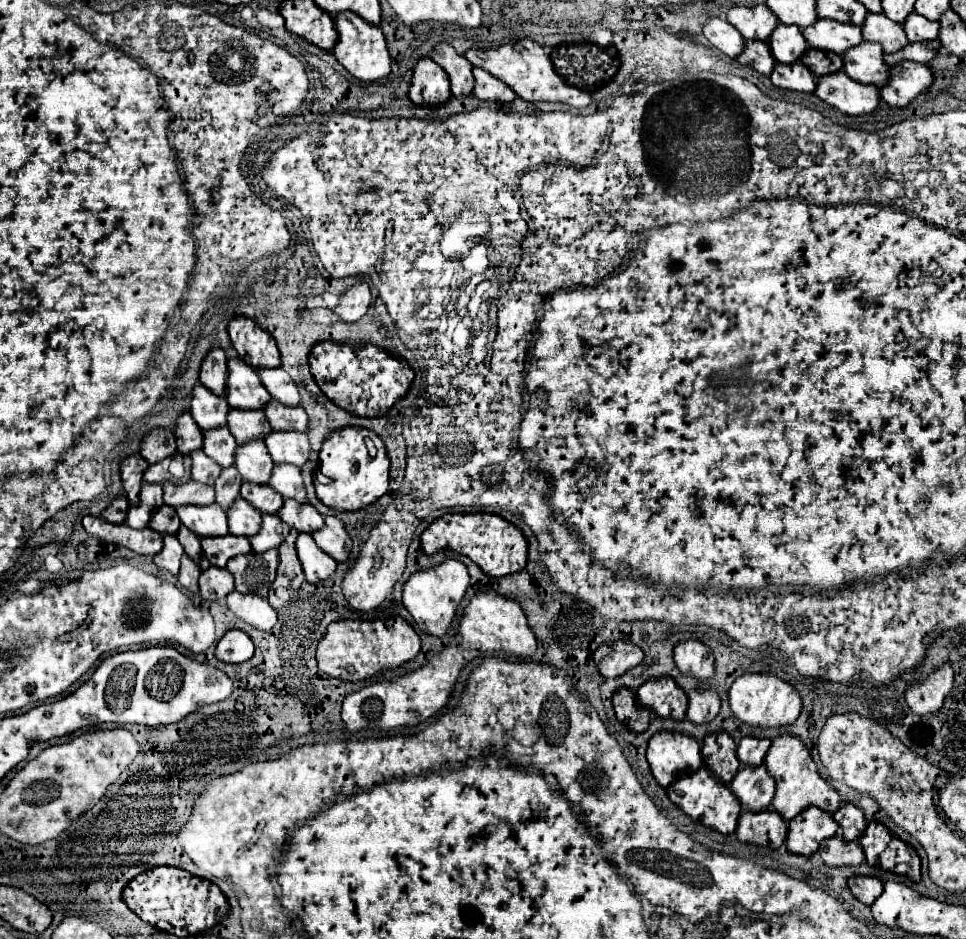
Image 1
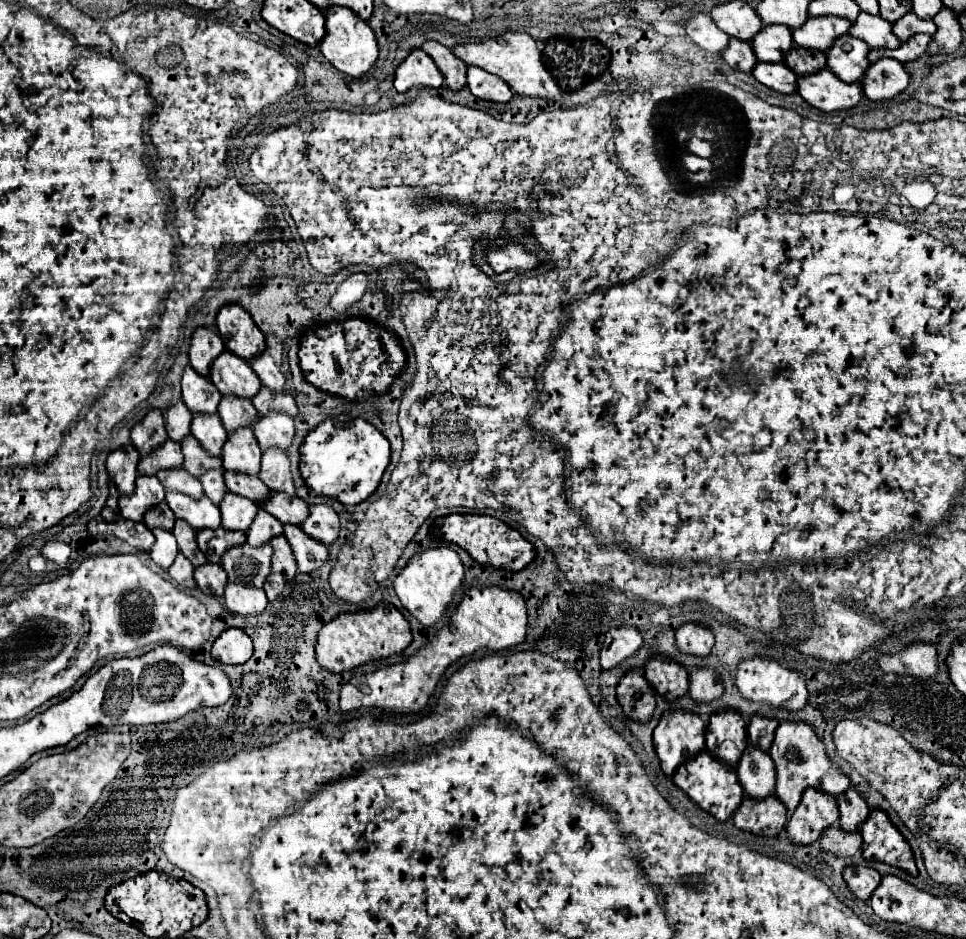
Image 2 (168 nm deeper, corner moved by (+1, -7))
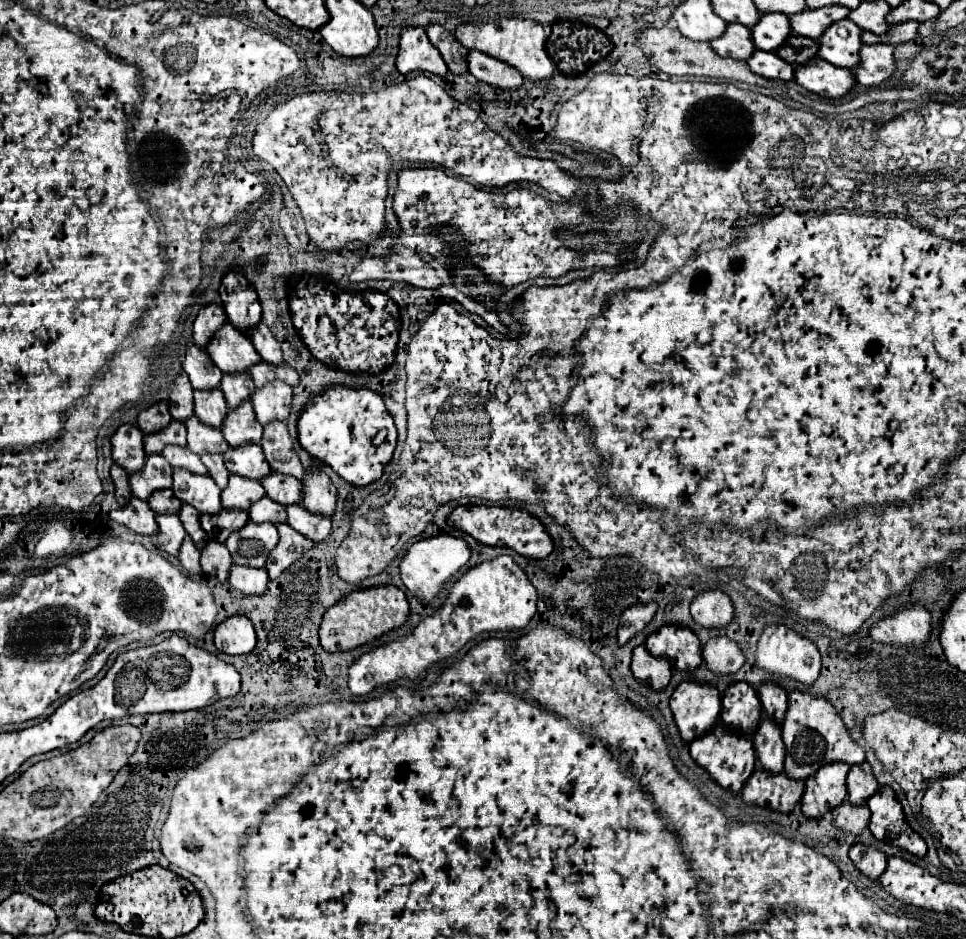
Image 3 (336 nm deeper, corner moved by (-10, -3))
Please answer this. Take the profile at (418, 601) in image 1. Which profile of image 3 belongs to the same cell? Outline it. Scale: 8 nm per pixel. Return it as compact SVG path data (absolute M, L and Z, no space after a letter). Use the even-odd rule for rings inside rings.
M438 535L438 537L418 541L408 549L406 557L400 563L400 575L402 575L406 589L414 597L418 597L424 605L428 605L442 591L444 583L468 563L468 559L470 559L470 549L464 539L450 537L450 535Z

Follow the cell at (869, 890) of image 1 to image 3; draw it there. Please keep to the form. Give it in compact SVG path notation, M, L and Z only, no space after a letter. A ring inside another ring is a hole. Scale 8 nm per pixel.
M860 843L850 849L850 859L870 881L878 881L880 873L886 871L886 863L888 863L888 859L882 851L860 845Z

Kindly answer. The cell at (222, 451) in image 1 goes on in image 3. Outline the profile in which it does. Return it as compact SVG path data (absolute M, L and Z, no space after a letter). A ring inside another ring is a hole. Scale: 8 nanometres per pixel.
M220 389L194 393L194 415L198 415L202 423L222 429L222 421L226 419L226 413L228 413L228 405Z

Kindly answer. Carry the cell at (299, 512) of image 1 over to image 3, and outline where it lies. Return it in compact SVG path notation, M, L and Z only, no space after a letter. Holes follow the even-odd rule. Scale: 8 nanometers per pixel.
M270 473L260 483L266 489L266 495L272 501L278 501L280 505L298 505L298 503L302 503L304 485L302 485L300 479L278 475L278 473Z

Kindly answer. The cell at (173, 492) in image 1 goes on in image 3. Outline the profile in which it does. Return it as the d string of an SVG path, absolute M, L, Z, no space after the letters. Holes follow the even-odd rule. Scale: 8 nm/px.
M166 447L162 451L162 457L166 457L166 461L172 465L172 467L180 467L180 469L188 469L190 473L198 473L198 475L206 475L206 469L204 469L204 463L200 461L198 455L190 453L188 447Z

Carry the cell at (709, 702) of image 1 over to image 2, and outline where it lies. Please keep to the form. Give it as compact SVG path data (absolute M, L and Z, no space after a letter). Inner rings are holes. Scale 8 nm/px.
M693 669L689 673L689 695L699 703L709 703L723 695L721 677L713 669Z

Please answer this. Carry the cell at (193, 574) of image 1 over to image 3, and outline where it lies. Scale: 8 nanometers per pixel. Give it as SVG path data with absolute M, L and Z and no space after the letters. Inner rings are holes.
M186 537L186 539L184 539L178 559L180 559L182 567L184 567L190 575L200 573L200 551L196 549L196 545L192 543L192 539L190 539L190 537Z

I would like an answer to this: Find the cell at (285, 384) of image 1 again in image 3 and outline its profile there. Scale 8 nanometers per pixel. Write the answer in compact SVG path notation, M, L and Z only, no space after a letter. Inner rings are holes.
M258 323L254 327L254 333L248 333L256 351L260 353L260 357L274 365L274 367L282 367L284 365L284 357L282 357L282 349L278 345L278 341L274 339L274 335L270 333L270 329L264 323Z

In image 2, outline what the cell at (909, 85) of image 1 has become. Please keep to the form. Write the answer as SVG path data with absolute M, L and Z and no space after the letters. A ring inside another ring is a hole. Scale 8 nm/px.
M883 57L867 67L861 85L863 85L863 93L871 101L885 101L895 97L909 85L909 75L905 73L903 63Z

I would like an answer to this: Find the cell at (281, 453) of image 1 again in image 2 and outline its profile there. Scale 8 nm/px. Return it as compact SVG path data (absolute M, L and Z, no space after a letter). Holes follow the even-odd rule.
M271 411L267 415L259 413L259 419L251 425L251 429L261 449L267 449L267 445L279 445L281 449L287 449L287 445L291 445L291 437L295 435L293 417L281 411Z

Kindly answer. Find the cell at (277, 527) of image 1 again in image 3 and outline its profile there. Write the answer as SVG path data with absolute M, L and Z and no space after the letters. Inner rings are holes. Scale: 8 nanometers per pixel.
M262 497L260 501L256 501L256 503L250 507L248 515L250 515L250 519L252 519L254 523L266 523L266 521L270 521L270 523L274 523L274 525L286 523L286 509L284 509L280 503L268 499L268 497Z

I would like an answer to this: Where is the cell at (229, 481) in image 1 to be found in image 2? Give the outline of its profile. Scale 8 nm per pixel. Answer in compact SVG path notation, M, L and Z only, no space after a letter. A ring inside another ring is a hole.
M209 469L209 471L203 473L203 477L199 477L199 481L203 485L205 495L215 505L219 505L219 501L223 499L223 493L227 493L227 487L225 487L225 481L223 481L223 469Z

